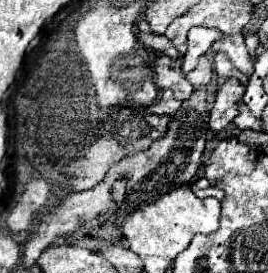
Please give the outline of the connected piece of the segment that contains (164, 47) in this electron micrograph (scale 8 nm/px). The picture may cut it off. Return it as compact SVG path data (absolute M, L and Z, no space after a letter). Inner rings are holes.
M138 33L140 43L144 43L144 47L152 49L154 53L160 55L168 55L168 57L178 57L178 51L174 49L174 45L170 45L170 41L164 35L154 35L154 33Z

